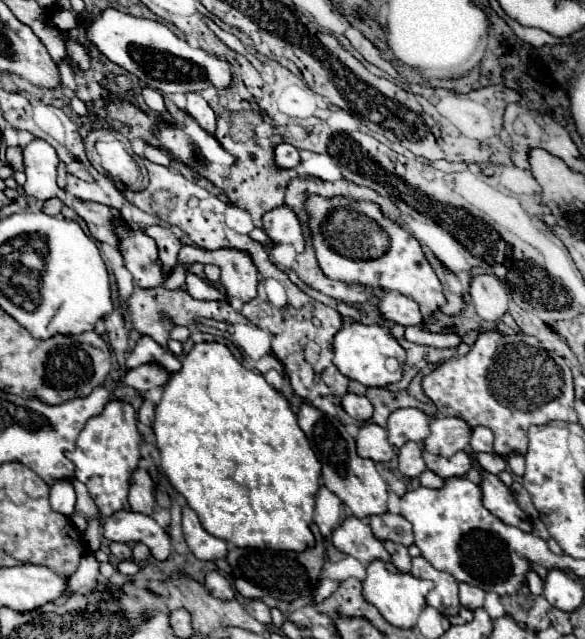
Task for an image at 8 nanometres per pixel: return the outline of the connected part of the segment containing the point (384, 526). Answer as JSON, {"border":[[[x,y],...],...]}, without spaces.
{"border":[[[381,514],[381,516],[373,516],[369,520],[371,532],[377,540],[385,542],[391,540],[395,544],[403,544],[403,546],[411,546],[413,544],[413,528],[411,524],[399,516],[399,514]]]}

